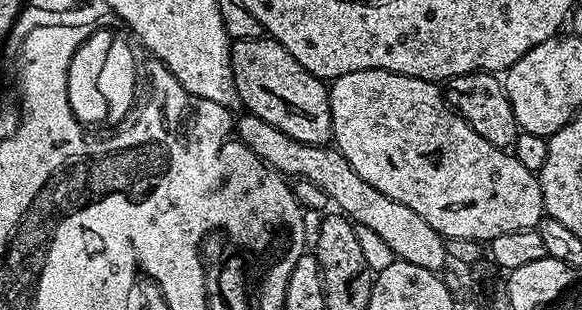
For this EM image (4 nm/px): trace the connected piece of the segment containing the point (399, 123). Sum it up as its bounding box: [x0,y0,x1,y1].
[329,67,546,241]

